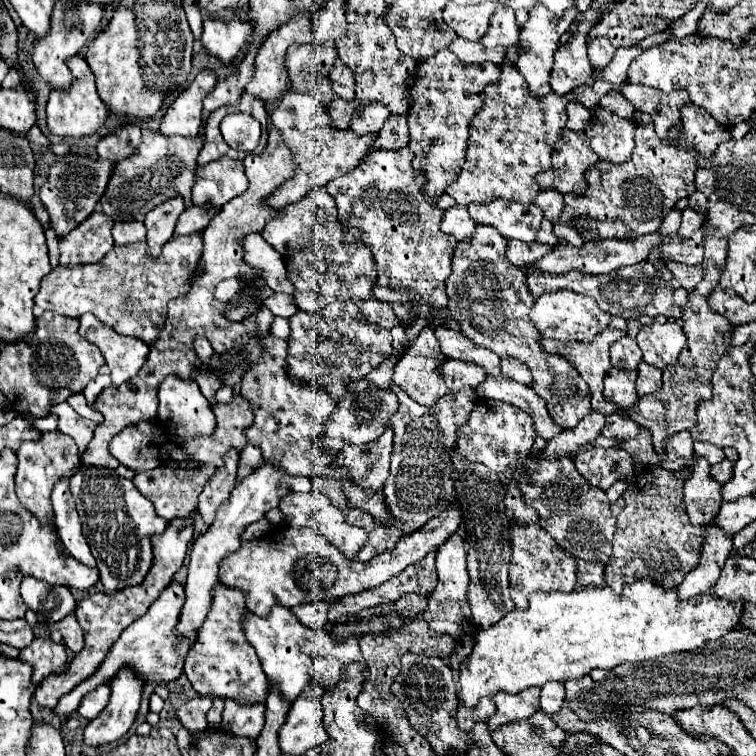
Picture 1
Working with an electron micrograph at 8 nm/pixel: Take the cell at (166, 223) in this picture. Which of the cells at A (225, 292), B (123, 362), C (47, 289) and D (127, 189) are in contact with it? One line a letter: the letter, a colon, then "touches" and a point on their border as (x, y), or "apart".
A: apart
B: apart
C: touches (160, 251)
D: touches (163, 202)

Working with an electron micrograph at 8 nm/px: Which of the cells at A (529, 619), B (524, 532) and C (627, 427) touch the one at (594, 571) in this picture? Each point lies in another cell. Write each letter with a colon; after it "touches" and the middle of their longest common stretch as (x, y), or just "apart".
A: touches (592, 586)
B: touches (575, 573)
C: apart

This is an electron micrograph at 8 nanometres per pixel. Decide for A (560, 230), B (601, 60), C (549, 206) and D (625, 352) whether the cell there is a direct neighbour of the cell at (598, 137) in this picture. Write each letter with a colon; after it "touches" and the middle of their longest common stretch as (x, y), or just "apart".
A: touches (626, 161)
B: apart
C: apart
D: apart

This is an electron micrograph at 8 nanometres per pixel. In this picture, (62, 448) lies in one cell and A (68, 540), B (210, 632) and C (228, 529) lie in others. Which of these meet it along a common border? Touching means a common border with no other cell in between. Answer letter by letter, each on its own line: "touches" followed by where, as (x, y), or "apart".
A: touches (50, 495)
B: apart
C: apart

